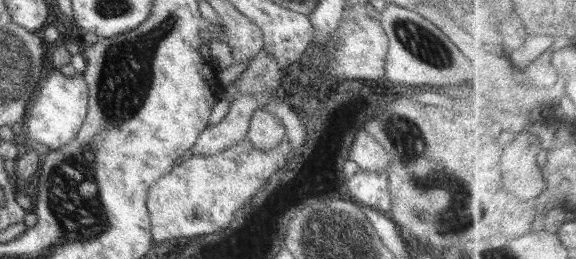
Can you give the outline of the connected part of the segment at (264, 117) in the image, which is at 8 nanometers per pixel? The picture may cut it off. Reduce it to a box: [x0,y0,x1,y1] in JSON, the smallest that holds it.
[247,108,286,150]

